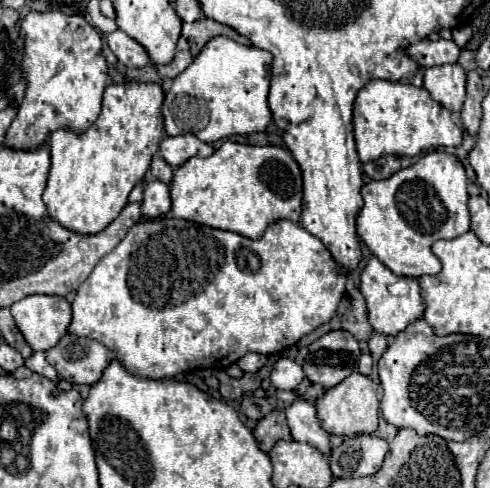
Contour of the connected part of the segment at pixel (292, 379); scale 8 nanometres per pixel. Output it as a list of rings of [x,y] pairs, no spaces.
[[[280,356],[272,364],[270,382],[272,382],[274,388],[278,388],[278,390],[294,390],[302,380],[304,380],[304,372],[294,360],[290,360],[286,356]]]

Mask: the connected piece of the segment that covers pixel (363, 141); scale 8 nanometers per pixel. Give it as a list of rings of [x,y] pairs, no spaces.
[[[378,78],[370,80],[354,100],[352,124],[358,158],[362,164],[388,154],[412,158],[430,148],[462,144],[462,128],[452,120],[452,114],[444,106],[434,102],[426,88],[416,88],[402,82]]]

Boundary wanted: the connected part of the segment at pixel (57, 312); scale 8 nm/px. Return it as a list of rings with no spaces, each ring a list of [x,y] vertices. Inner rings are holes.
[[[32,294],[10,306],[10,312],[32,350],[50,350],[68,332],[72,308],[62,296]]]

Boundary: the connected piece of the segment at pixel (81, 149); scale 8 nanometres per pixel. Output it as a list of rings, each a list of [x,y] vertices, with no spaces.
[[[126,80],[126,82],[112,82],[104,90],[102,98],[102,112],[98,120],[84,132],[76,134],[70,128],[58,128],[50,134],[50,156],[52,168],[48,176],[48,186],[44,190],[44,202],[48,206],[48,214],[60,222],[64,228],[82,234],[102,232],[126,206],[130,190],[144,178],[150,168],[152,156],[158,152],[158,146],[164,138],[164,124],[162,124],[162,106],[164,90],[158,82],[140,82],[140,80]]]

